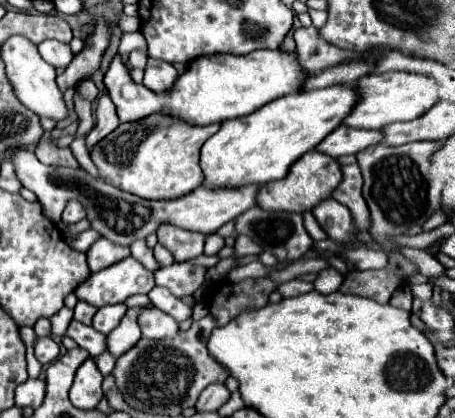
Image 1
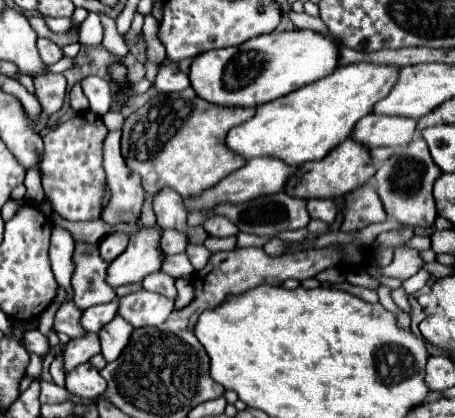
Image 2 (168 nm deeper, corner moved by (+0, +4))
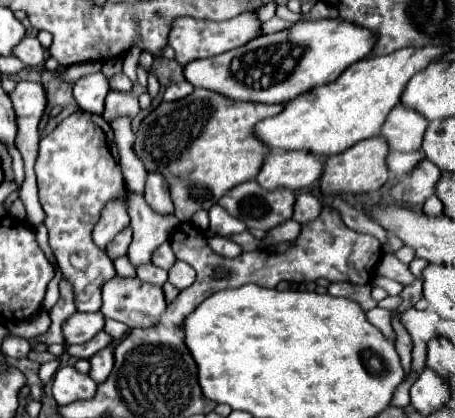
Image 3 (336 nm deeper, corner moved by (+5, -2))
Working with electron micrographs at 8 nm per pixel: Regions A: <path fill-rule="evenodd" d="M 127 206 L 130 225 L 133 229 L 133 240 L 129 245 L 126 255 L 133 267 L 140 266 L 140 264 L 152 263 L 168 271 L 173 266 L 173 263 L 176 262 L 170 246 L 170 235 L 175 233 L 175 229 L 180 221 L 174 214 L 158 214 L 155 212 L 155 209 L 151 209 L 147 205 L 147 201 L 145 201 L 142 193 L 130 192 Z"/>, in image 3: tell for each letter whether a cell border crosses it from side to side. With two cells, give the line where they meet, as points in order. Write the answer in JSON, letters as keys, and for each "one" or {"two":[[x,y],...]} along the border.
{"A":{"two":[[169,241],[167,240],[162,243],[150,255],[151,262]]}}

